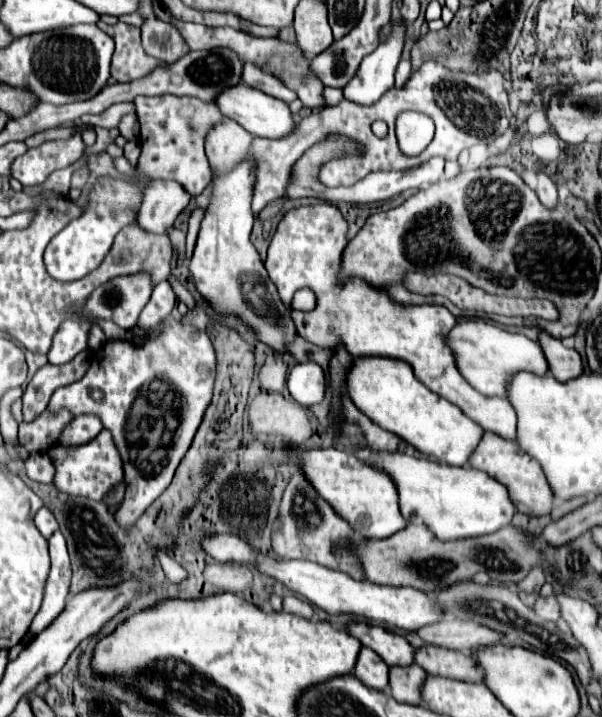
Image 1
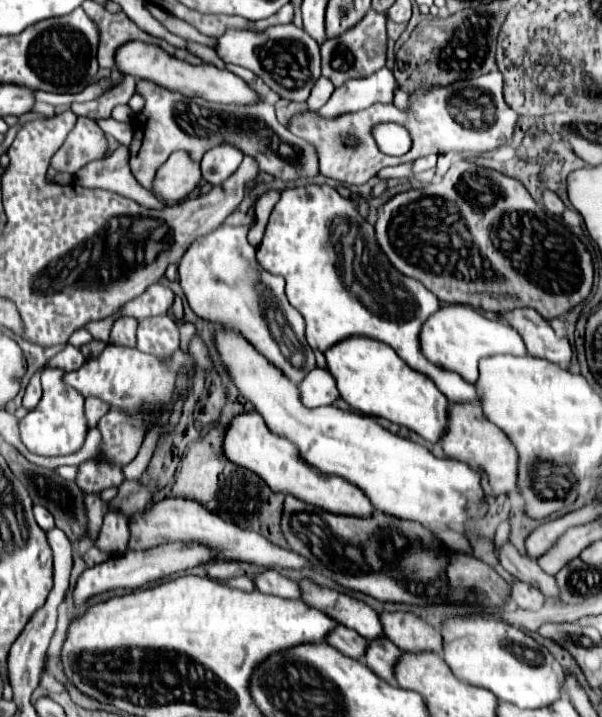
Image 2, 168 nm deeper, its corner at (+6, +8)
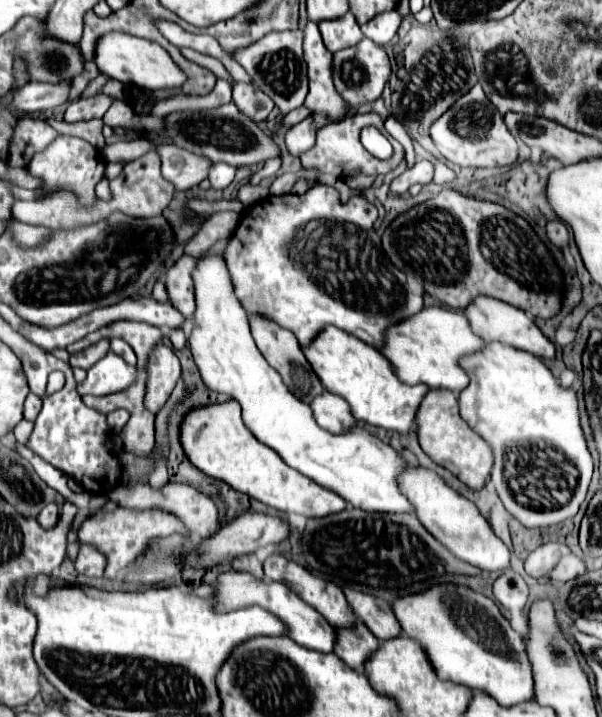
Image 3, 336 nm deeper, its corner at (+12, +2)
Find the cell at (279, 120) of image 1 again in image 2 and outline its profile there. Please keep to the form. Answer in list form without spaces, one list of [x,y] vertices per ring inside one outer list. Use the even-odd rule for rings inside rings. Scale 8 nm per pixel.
[[[126,43],[118,49],[116,53],[116,67],[124,75],[132,75],[136,79],[148,79],[154,81],[162,87],[168,87],[172,91],[180,91],[190,97],[202,97],[212,103],[222,103],[222,105],[254,105],[262,103],[262,97],[248,87],[240,77],[230,73],[228,69],[218,69],[214,65],[190,65],[186,61],[174,59],[168,53],[164,53],[156,45],[148,43]]]

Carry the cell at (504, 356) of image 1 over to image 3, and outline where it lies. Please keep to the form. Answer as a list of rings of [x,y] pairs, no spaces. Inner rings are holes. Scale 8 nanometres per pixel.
[[[430,305],[416,313],[416,317],[408,317],[408,321],[392,325],[392,329],[388,329],[388,337],[384,337],[384,349],[378,351],[394,365],[394,373],[404,383],[424,383],[430,389],[450,389],[460,393],[468,385],[468,375],[458,365],[460,357],[476,353],[484,345],[486,343],[472,333],[468,319],[460,311]]]

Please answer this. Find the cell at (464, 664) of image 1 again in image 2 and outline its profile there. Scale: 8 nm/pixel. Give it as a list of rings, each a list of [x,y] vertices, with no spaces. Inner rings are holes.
[[[382,613],[386,637],[406,653],[442,653],[442,635],[414,613]]]

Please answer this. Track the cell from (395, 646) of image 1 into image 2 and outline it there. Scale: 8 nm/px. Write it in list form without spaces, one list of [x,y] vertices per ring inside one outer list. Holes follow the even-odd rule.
[[[302,581],[300,589],[302,589],[302,601],[306,601],[310,607],[324,611],[330,619],[342,623],[344,627],[354,629],[368,641],[384,637],[384,627],[376,611],[366,603],[352,599],[346,593],[318,587],[312,581]]]

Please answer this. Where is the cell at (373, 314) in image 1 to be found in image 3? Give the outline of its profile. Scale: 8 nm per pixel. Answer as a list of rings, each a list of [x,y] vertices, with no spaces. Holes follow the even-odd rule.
[[[324,185],[312,187],[304,195],[268,195],[248,205],[228,241],[228,249],[224,249],[224,261],[240,303],[248,313],[260,313],[290,329],[300,345],[308,345],[322,327],[334,325],[372,347],[380,347],[384,329],[418,313],[424,299],[408,289],[406,275],[384,253],[374,229],[376,219],[378,211],[368,199],[352,197],[342,203],[340,193]]]

